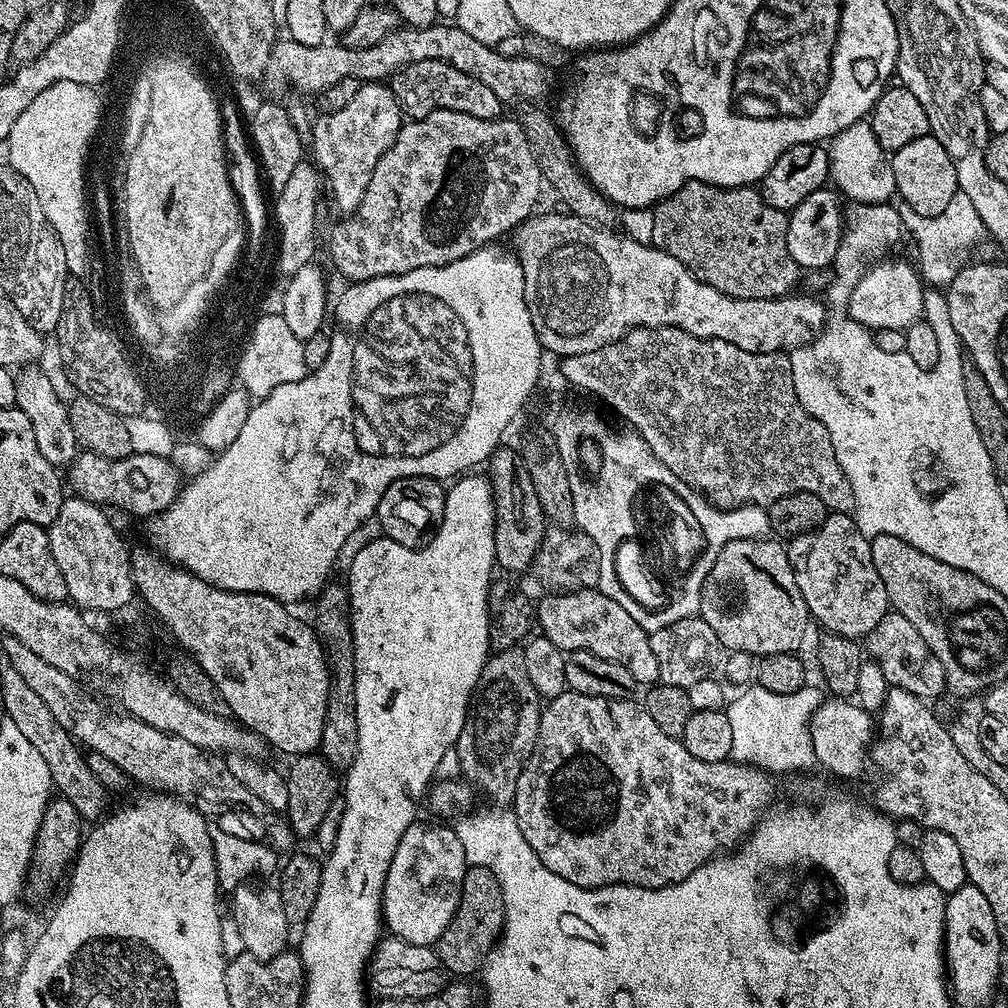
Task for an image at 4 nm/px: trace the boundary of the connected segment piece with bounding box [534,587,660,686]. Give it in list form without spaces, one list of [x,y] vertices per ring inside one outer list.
[[[593,588],[574,590],[574,604],[570,598],[558,598],[555,594],[542,597],[534,608],[534,620],[539,631],[567,654],[586,650],[607,660],[616,660],[618,666],[626,666],[637,685],[651,686],[660,679],[654,650],[650,650],[650,634],[613,599]]]

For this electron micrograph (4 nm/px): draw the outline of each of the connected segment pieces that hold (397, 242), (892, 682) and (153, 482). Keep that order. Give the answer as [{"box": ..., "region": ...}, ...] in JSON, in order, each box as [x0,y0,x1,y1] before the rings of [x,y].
[{"box":[328,110,542,282],"region":[[[434,110],[426,114],[420,120],[409,119],[401,123],[400,132],[394,138],[394,142],[382,154],[378,166],[374,166],[374,174],[366,186],[364,195],[356,203],[355,208],[343,217],[341,224],[332,228],[332,237],[328,240],[328,256],[332,264],[345,276],[345,281],[359,282],[361,280],[373,280],[379,276],[401,276],[410,270],[419,268],[437,268],[446,266],[463,256],[469,256],[477,252],[479,248],[491,245],[496,242],[503,232],[515,229],[524,223],[529,216],[533,215],[536,199],[540,196],[542,189],[542,177],[538,170],[538,162],[534,162],[534,150],[530,150],[530,142],[526,142],[526,134],[522,126],[515,119],[504,120],[483,120],[474,118],[470,114],[462,114],[458,110]]]},{"box":[866,611,946,702],"region":[[[889,611],[882,622],[870,630],[866,638],[866,652],[870,660],[881,668],[888,686],[906,690],[925,702],[933,702],[946,692],[942,662],[938,662],[930,646],[926,646],[926,638],[922,638],[912,623],[902,618],[902,614]]]},{"box":[66,451,182,518],"region":[[[81,451],[68,465],[66,480],[70,488],[72,483],[72,488],[76,491],[73,493],[81,500],[107,506],[109,509],[121,508],[124,512],[133,512],[136,516],[144,516],[143,518],[165,512],[182,491],[181,469],[169,457],[137,452],[126,458],[111,460],[99,456],[97,452]]]}]

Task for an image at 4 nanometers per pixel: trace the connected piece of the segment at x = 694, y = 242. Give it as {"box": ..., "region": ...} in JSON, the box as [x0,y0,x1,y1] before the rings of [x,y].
{"box":[652,180,802,300],"region":[[[688,180],[674,194],[652,208],[654,214],[654,234],[652,247],[660,248],[670,258],[678,258],[706,286],[722,290],[730,298],[747,300],[776,300],[793,291],[792,283],[799,281],[802,269],[790,258],[790,246],[786,246],[786,230],[789,213],[783,208],[775,208],[760,197],[755,187],[723,188],[717,184],[707,184]]]}

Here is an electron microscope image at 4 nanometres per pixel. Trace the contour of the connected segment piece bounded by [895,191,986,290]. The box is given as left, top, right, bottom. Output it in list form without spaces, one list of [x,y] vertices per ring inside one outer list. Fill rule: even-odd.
[[[960,191],[957,192],[947,203],[946,210],[938,217],[923,217],[916,214],[910,206],[903,202],[897,203],[895,207],[901,216],[901,222],[907,235],[910,234],[916,239],[916,248],[920,251],[918,271],[921,280],[925,285],[932,287],[933,284],[940,290],[947,289],[960,269],[965,267],[966,261],[969,259],[967,252],[986,236],[984,224],[977,218],[970,198],[966,198],[966,194],[962,194]]]

